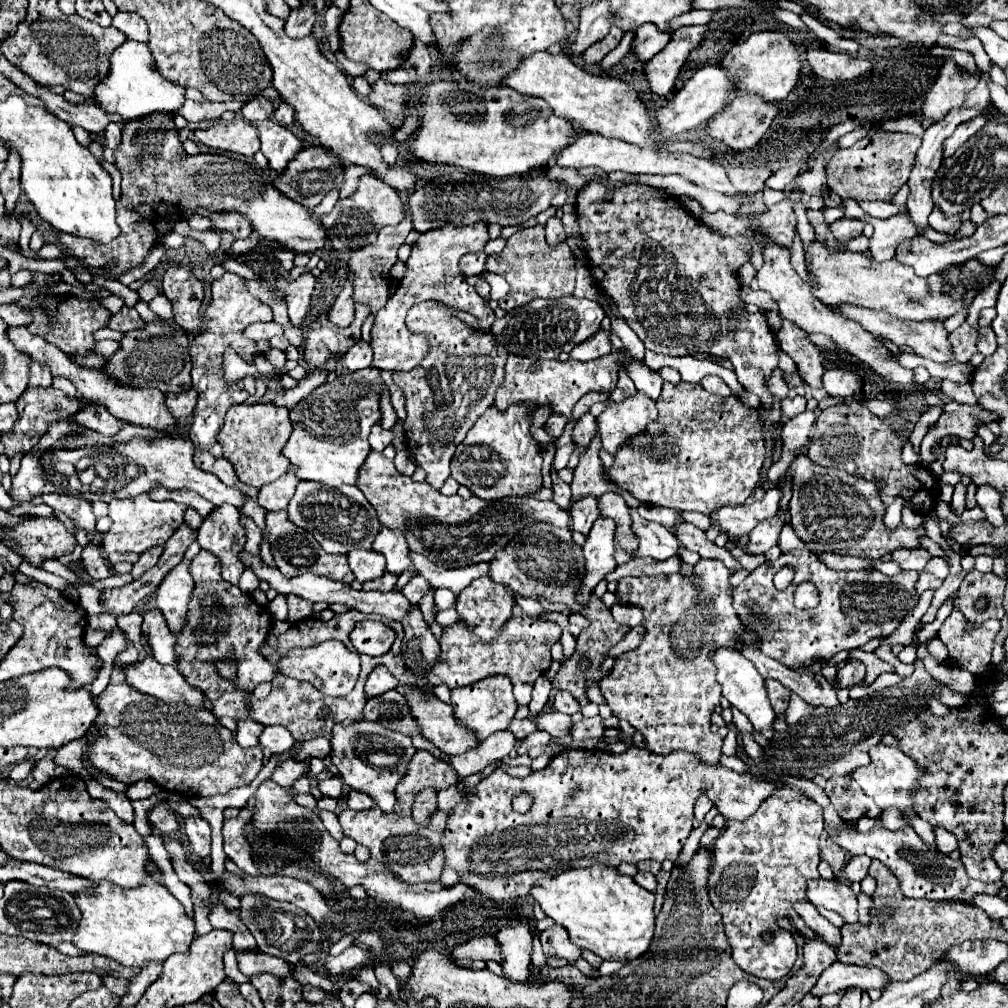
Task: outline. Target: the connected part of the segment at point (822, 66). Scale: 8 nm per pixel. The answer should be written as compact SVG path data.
M824 48L806 50L806 62L810 64L812 72L824 80L856 80L872 68L868 60Z

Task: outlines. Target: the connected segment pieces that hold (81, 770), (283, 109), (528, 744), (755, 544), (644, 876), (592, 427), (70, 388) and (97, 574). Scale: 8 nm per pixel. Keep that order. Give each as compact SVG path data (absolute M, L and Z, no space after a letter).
M86 738L84 740L78 740L76 744L66 744L64 748L58 748L56 754L54 754L54 762L56 766L64 766L68 770L74 770L78 776L87 778L88 772L83 765L84 752L86 752L88 744L86 744Z
M280 102L278 108L274 110L274 120L278 120L278 122L284 124L284 126L292 126L292 122L294 122L294 112L292 112L292 108L290 108L288 104Z
M532 732L526 740L524 740L524 744L522 744L522 754L526 754L526 750L528 748L532 748L532 746L546 746L548 742L552 740L552 736L548 734L548 732Z
M784 474L784 482L780 484L780 490L782 490L782 498L780 498L780 510L774 518L768 518L768 520L762 520L752 532L750 532L750 542L746 546L746 550L750 554L764 554L768 548L776 546L778 542L778 536L780 536L780 530L782 526L786 524L786 512L788 512L788 502L790 502L790 496L792 496L792 478L788 474Z
M638 872L636 874L636 884L640 884L642 888L650 890L650 892L656 892L656 876L652 872Z
M582 414L572 428L572 442L576 446L586 448L592 440L594 432L596 432L596 418L592 414Z
M56 376L54 378L54 384L52 384L54 388L58 388L58 390L64 390L64 394L68 394L68 396L78 396L76 392L74 392L74 384L72 384L72 380L70 378L66 378L66 376Z
M88 544L84 550L82 550L82 557L84 557L84 565L88 574L94 578L94 580L102 580L102 578L108 578L110 576L110 566L106 566L106 560L100 556L100 550L98 546L94 544Z

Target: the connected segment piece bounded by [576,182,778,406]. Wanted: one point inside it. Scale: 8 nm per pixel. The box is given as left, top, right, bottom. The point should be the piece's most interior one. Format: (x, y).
(675, 282)

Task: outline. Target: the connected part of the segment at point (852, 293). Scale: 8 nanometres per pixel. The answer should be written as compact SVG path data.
M812 240L812 244L806 250L806 270L810 276L816 278L816 288L812 288L812 294L824 302L824 304L860 304L864 308L882 310L896 318L908 318L908 320L938 320L948 318L960 308L964 308L962 300L952 300L950 294L942 294L942 282L948 280L952 286L956 286L960 280L964 284L974 284L976 280L984 280L984 286L988 286L994 278L990 272L992 268L982 266L978 260L970 260L960 270L952 270L948 276L932 274L928 278L920 278L912 272L912 268L890 260L890 262L874 262L870 252L832 252L828 250L820 240Z

